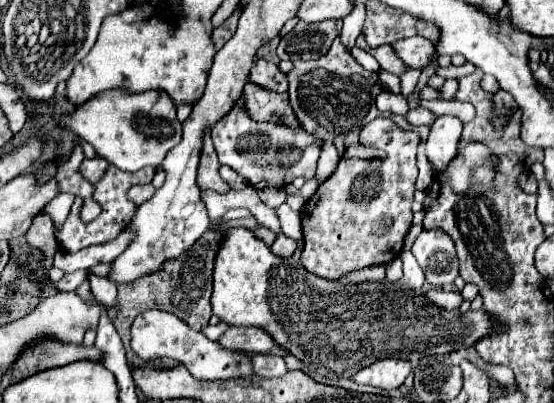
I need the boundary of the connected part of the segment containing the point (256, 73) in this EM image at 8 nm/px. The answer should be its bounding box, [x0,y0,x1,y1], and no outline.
[249,60,287,92]

